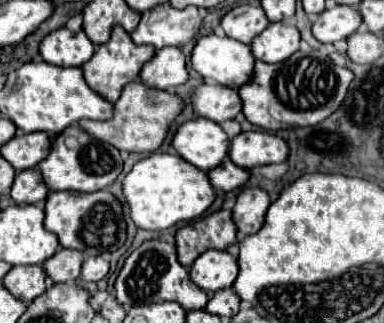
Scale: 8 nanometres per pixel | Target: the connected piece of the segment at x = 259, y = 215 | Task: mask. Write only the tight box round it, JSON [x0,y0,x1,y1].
[233,189,269,235]

